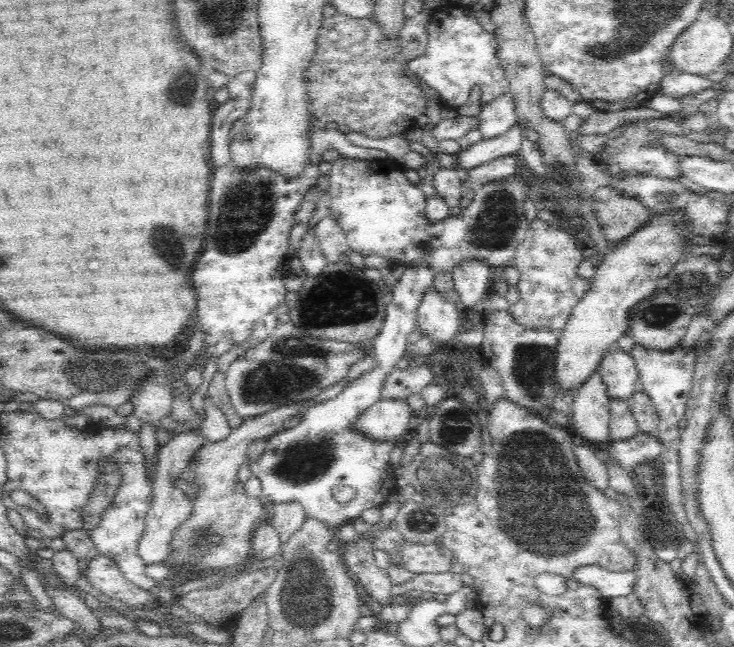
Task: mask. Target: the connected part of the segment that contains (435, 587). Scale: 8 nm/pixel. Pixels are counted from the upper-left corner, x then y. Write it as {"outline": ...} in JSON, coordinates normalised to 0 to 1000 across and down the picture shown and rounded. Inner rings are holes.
{"outline":[[[580,886],[565,887],[557,898],[534,904],[534,923],[553,920],[560,912],[574,913],[575,918],[586,915],[589,918],[604,918],[613,921],[627,912],[632,903],[628,889],[616,886]]]}

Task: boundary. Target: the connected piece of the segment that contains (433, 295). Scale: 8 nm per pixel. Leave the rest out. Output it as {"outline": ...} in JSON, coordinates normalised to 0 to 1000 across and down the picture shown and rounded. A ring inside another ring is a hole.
{"outline":[[[591,439],[579,448],[574,471],[568,479],[567,507],[575,519],[599,532],[614,529],[635,505],[631,484],[619,470],[605,462],[594,450]]]}

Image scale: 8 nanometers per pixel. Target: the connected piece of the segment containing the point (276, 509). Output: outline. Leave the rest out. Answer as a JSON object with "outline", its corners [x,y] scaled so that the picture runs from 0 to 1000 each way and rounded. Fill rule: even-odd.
{"outline":[[[406,776],[373,777],[368,784],[373,793],[369,810],[380,827],[381,841],[388,839],[417,807],[414,784]]]}

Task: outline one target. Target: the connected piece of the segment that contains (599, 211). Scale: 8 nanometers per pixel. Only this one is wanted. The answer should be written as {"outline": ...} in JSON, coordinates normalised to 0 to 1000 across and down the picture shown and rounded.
{"outline":[[[828,289],[815,291],[807,301],[805,321],[819,349],[820,362],[832,380],[861,365],[888,335],[887,328],[868,309]]]}

